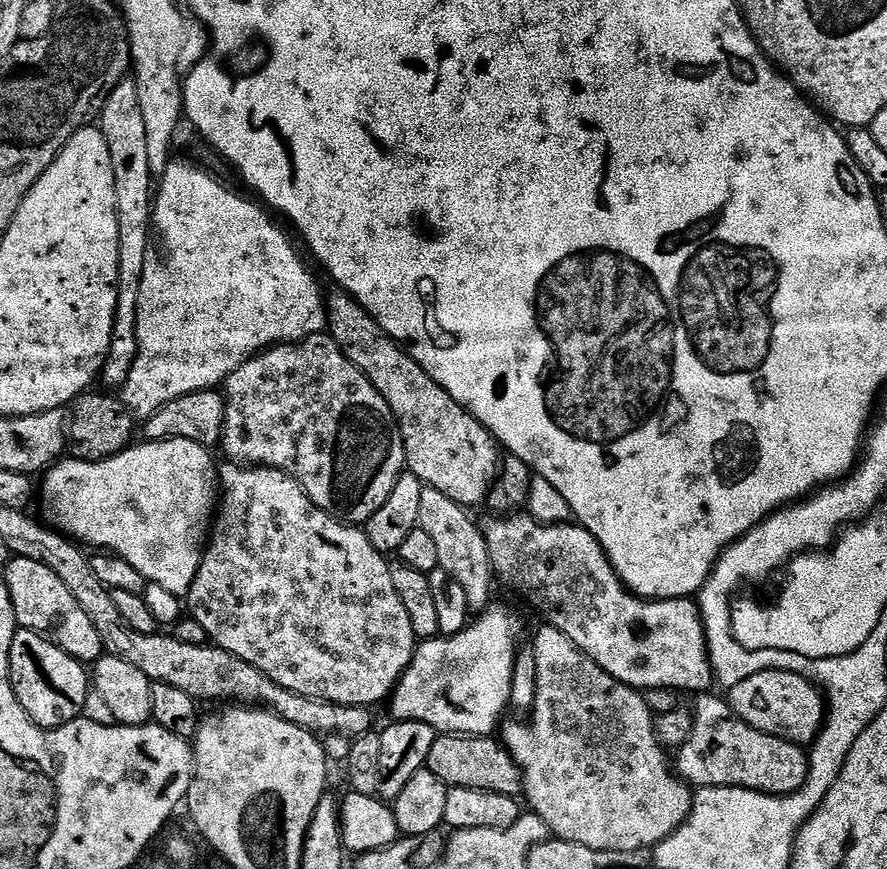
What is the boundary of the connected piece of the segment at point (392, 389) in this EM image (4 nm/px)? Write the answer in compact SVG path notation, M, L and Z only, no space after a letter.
M328 292L324 308L328 311L327 335L362 370L374 390L390 406L404 443L404 463L425 488L438 490L465 506L483 505L496 482L502 459L498 441L483 428L414 358L409 356L374 322L374 318L349 292Z

